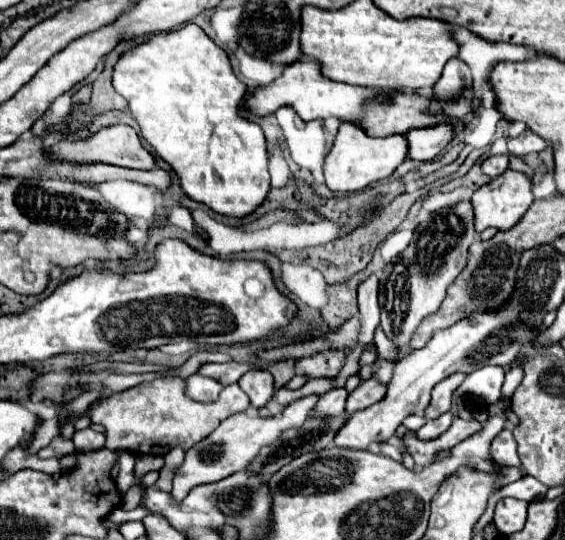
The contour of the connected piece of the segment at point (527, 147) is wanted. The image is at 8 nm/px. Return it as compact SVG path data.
M526 131L526 133L522 133L520 137L516 137L516 139L512 139L512 137L508 137L508 149L510 149L510 153L512 155L516 155L516 157L524 157L524 155L528 155L528 153L532 153L532 151L544 151L548 147L548 141L544 141L544 139L540 139L536 133L532 133L532 131Z

